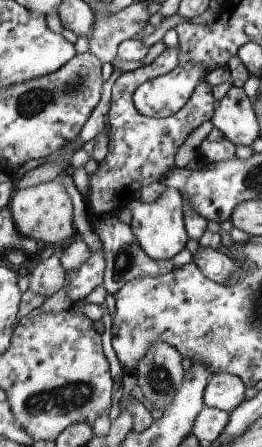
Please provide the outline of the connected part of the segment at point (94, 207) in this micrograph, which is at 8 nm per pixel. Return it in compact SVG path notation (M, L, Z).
M179 47L167 50L151 65L126 72L112 85L111 110L109 111L109 153L98 163L97 170L89 176L89 188L84 196L88 208L97 218L114 215L134 200L134 194L143 187L160 180L176 168L175 157L187 137L204 122L212 121L217 107L213 87L203 80L190 95L185 106L165 119L143 116L133 104L135 90L145 82L168 74L179 63Z

